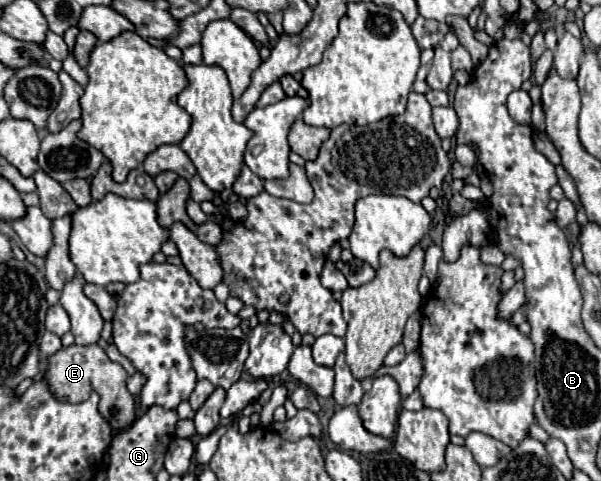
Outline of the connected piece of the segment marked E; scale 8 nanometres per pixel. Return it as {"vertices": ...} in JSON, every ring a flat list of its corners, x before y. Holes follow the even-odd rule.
{"vertices":[[97,343,87,345,87,347,71,345,65,349,59,349,55,355,49,357,49,361,51,363,49,363,49,371,47,371,45,379,49,381,51,391,55,393,57,399,69,401,69,403,79,403,79,401,85,401,91,395,91,391,97,392,102,397,104,405,102,415,110,423,113,437,117,437,123,429,129,429,135,423,135,419,137,419,135,417,135,399,125,387,129,373,119,363,111,361,107,357,105,349,101,349],[95,385,102,386,102,388,96,388]]}

